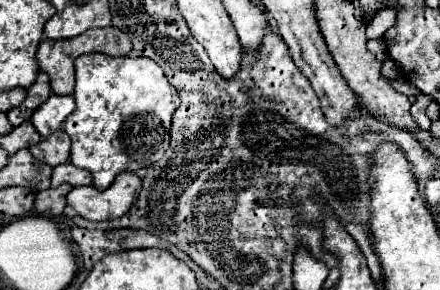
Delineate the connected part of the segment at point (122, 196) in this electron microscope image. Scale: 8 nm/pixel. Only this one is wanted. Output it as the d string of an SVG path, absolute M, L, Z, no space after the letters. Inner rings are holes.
M134 172L120 174L116 182L100 192L94 186L76 186L68 194L68 204L86 220L102 222L124 216L140 194L140 178Z

